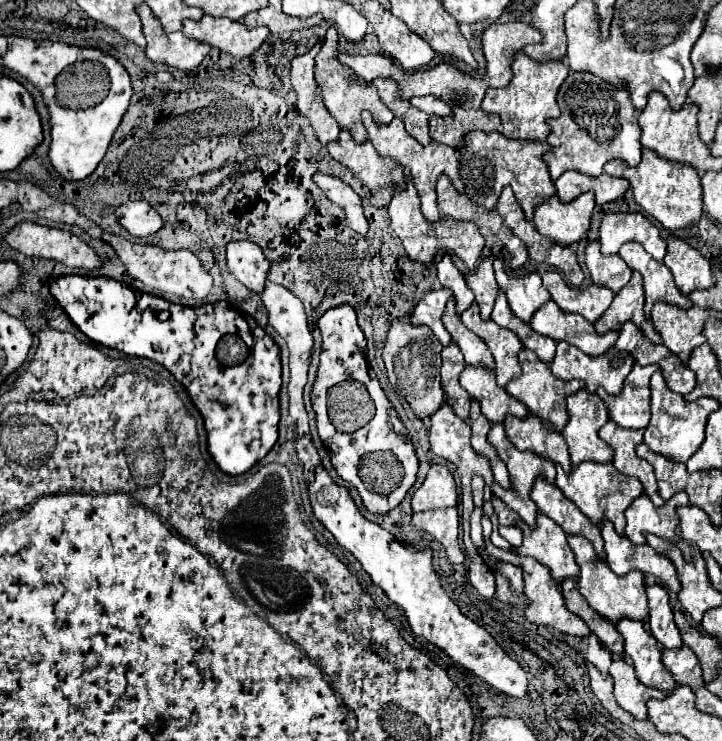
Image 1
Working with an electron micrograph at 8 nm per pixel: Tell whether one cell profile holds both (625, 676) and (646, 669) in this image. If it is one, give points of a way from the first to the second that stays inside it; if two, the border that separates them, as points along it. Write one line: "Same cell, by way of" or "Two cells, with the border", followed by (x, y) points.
Two cells, with the border (626, 658), (631, 661), (636, 675), (643, 684), (659, 689), (666, 695)

